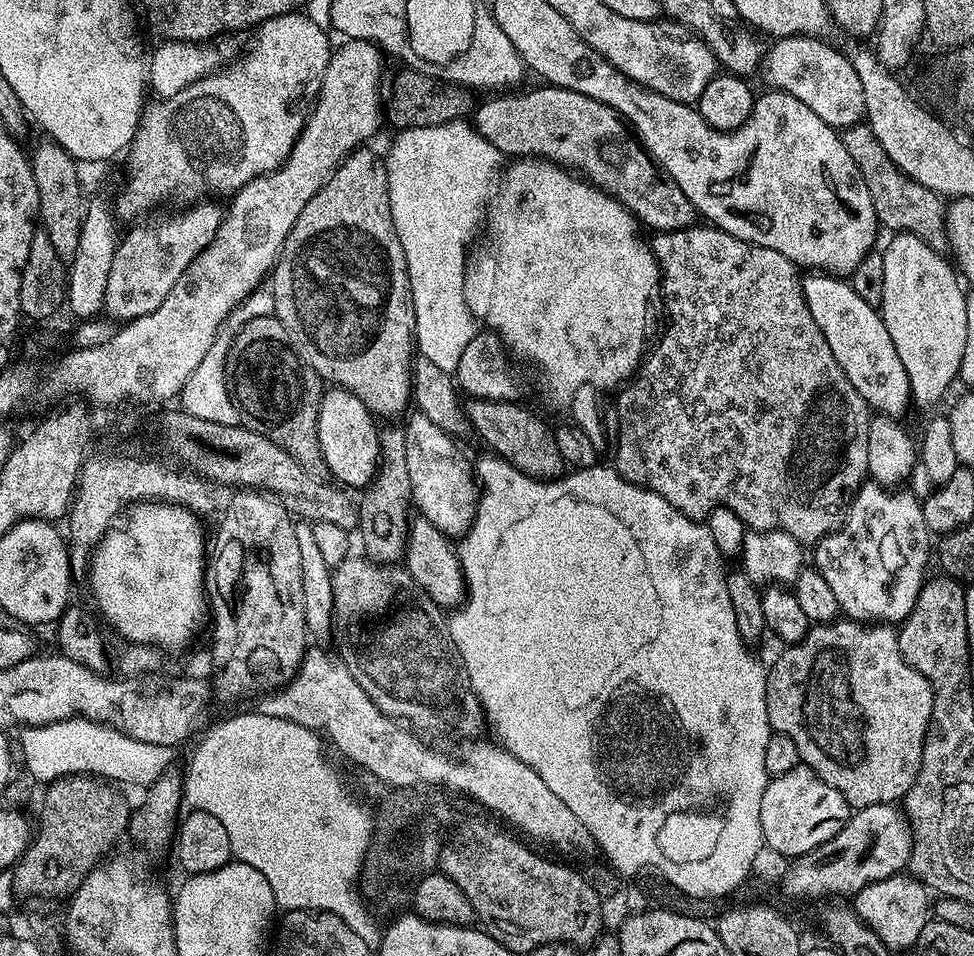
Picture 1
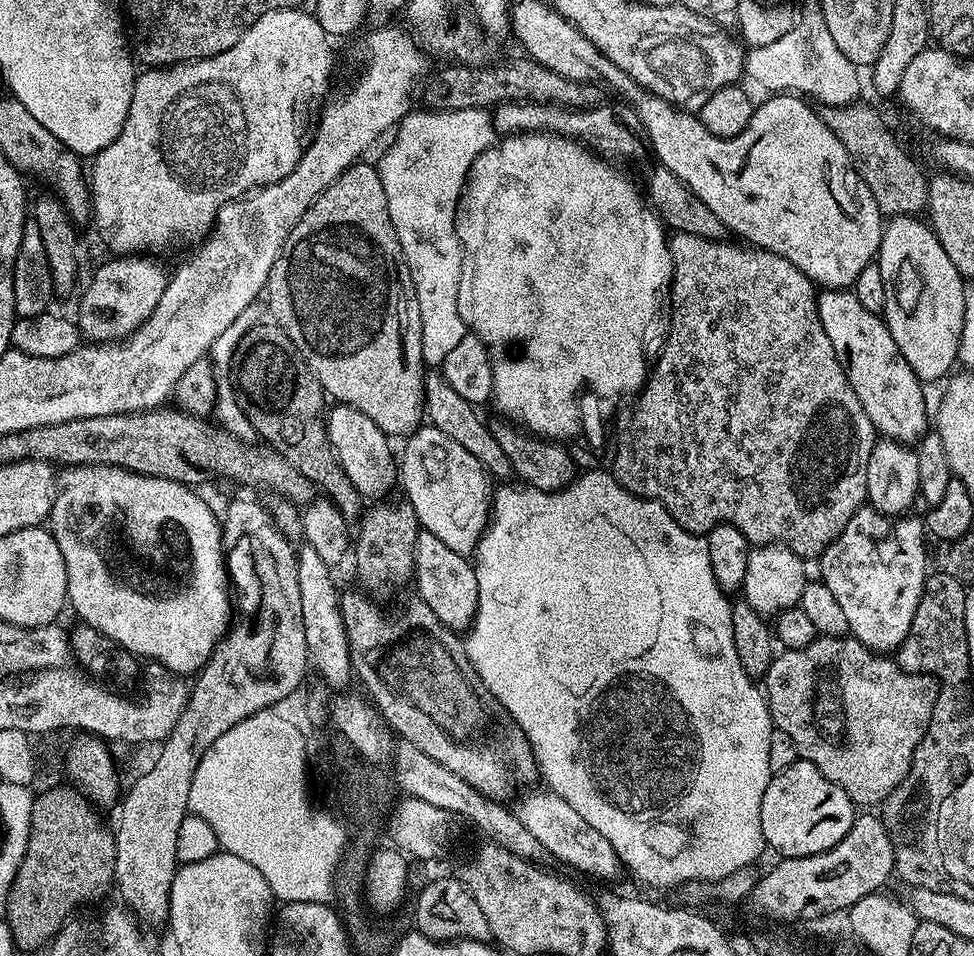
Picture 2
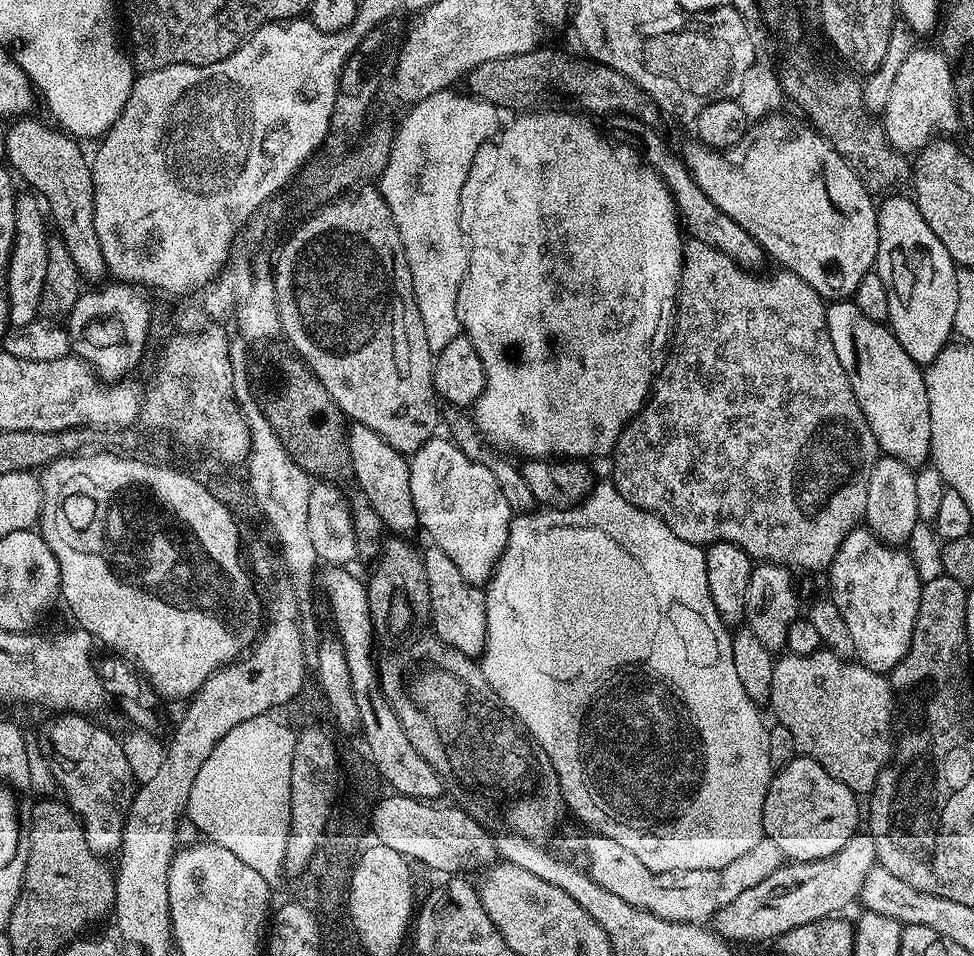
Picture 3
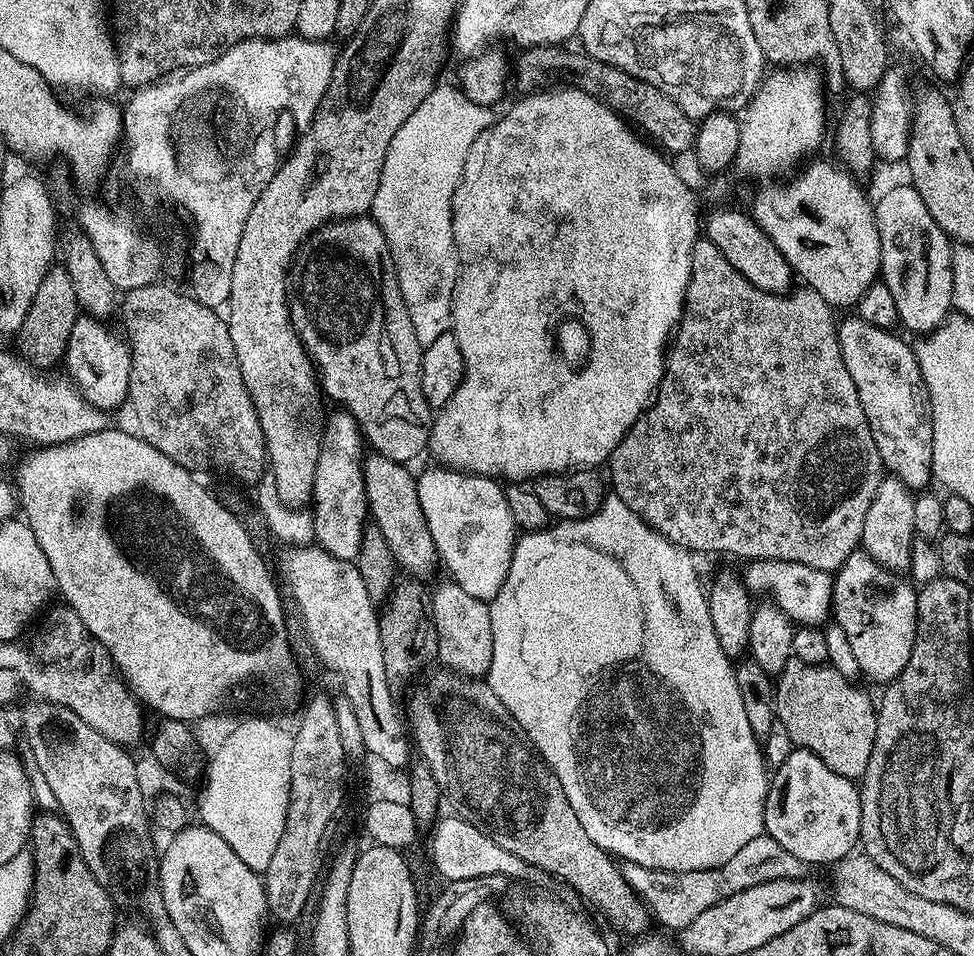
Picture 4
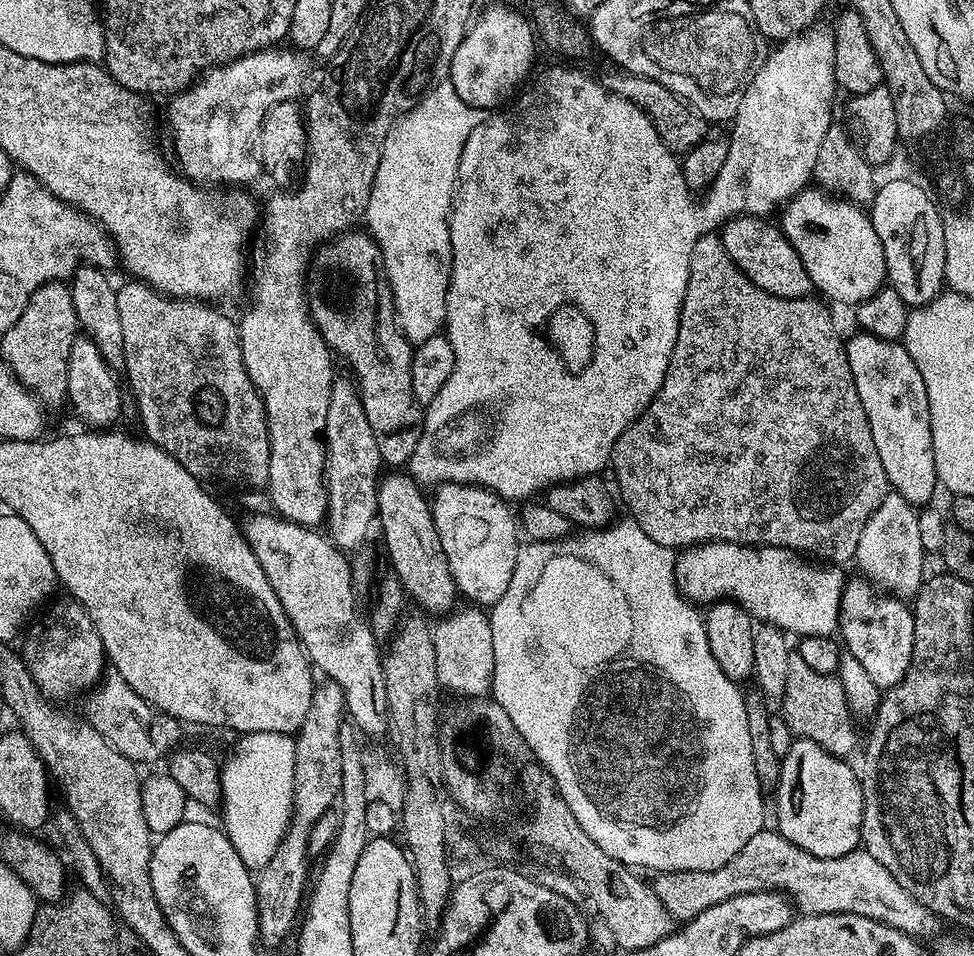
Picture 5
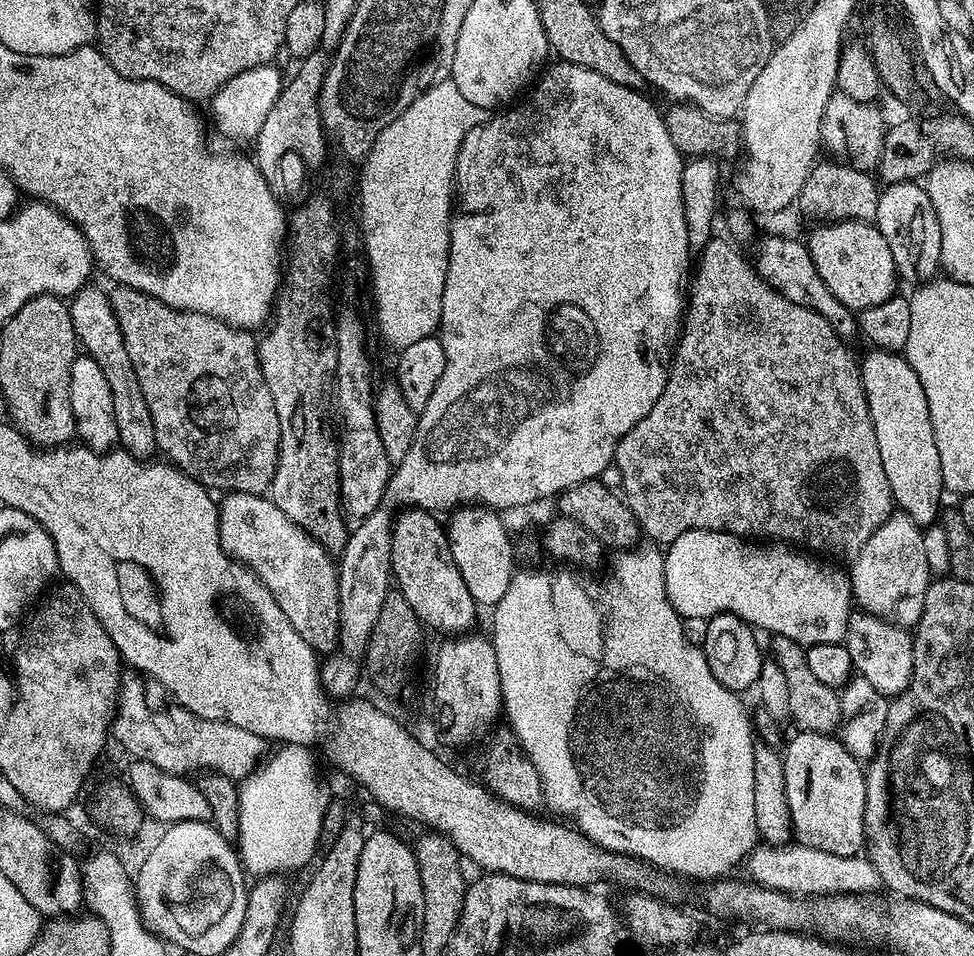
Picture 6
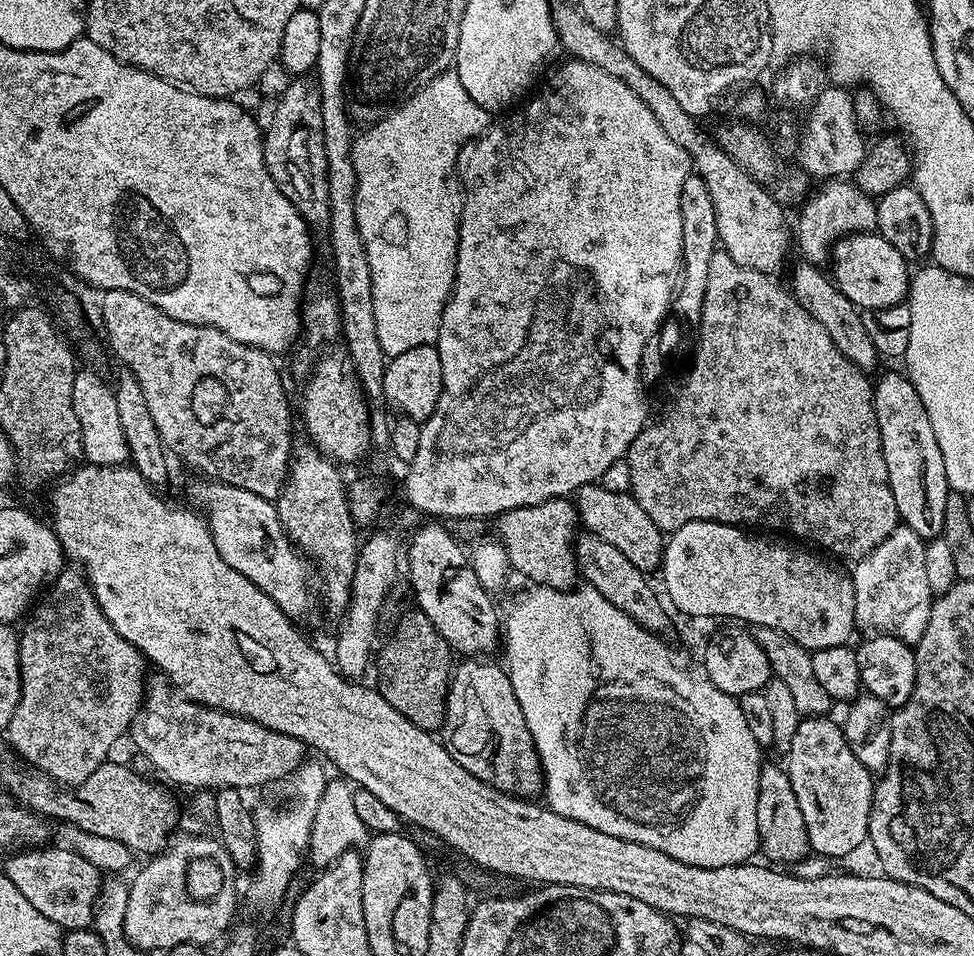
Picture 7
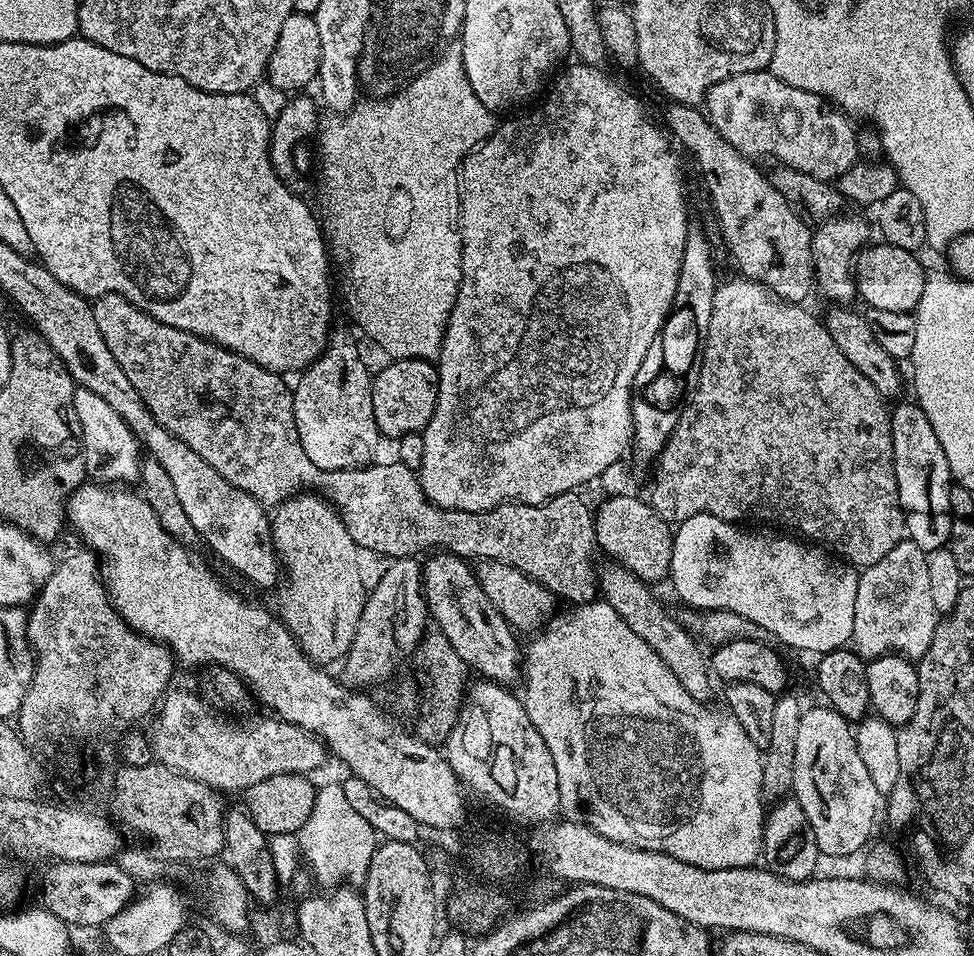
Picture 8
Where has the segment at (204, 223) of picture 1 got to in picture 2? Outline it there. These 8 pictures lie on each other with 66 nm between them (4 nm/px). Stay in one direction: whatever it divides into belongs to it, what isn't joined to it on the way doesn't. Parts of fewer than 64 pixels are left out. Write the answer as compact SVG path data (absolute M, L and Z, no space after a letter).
M147 255L117 256L108 261L92 276L92 282L79 293L80 305L74 321L85 341L94 344L111 344L125 340L135 328L141 328L150 318L158 298L168 285L169 273L156 260Z

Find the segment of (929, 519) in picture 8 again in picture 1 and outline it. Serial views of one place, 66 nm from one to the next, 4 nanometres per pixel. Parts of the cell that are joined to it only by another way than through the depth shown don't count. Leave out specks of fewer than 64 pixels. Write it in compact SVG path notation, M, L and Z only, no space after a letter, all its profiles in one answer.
M808 274L803 281L806 306L810 306L818 330L826 334L826 342L830 342L838 366L842 366L846 378L850 378L850 386L858 390L873 413L903 417L903 412L912 404L910 378L906 378L906 366L902 366L902 358L898 358L898 350L894 350L894 341L890 339L890 330L886 330L884 317L873 305L862 302L862 298L854 294L847 279Z

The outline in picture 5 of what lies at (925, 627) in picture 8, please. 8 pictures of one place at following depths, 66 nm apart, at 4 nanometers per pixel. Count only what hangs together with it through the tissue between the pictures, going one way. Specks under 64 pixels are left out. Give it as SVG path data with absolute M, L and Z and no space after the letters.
M889 491L888 497L874 510L874 514L866 522L862 530L862 538L858 538L858 550L856 551L855 563L860 563L863 579L872 581L879 591L891 594L897 598L912 598L920 590L920 585L926 579L924 572L924 559L926 553L922 546L922 537L918 531L918 518L920 512L906 498L902 498L897 492Z

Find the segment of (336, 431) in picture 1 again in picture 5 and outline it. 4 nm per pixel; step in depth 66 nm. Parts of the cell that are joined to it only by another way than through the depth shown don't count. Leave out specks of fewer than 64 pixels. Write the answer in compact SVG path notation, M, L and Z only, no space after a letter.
M396 470L388 475L379 481L376 514L378 528L380 526L380 532L384 535L384 548L392 559L391 571L402 582L405 593L411 599L413 596L425 608L425 613L447 613L457 603L455 600L458 599L458 591L450 563L442 550L441 539L438 538L429 497L424 497L420 493L423 491L417 487L412 477L403 471Z

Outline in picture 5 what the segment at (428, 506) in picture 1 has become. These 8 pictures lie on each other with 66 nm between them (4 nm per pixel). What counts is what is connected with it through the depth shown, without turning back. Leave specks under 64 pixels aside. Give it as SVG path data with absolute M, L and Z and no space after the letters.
M444 484L431 499L432 517L442 550L450 563L457 591L473 605L491 608L506 594L517 565L520 532L509 503L486 488L471 484Z

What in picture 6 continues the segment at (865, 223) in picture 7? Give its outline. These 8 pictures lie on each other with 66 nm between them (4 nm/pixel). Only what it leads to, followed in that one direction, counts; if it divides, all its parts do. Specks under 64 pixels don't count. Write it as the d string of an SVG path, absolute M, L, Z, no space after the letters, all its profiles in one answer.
M821 159L810 170L810 174L806 178L806 186L802 186L800 191L798 208L801 208L808 216L817 216L817 221L820 222L835 222L837 220L875 221L878 214L878 198L881 193L877 181L869 173L858 170L839 159L824 159Z

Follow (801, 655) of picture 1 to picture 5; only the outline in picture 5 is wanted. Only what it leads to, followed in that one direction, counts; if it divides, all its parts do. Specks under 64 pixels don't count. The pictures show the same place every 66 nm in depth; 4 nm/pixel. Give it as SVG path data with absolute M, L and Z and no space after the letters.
M793 654L790 658L790 674L786 677L786 694L782 707L782 715L793 737L818 742L822 750L835 756L851 757L851 752L856 748L857 725L848 709L842 682L835 675L818 674L818 670L810 670L810 666L802 662L799 654Z

